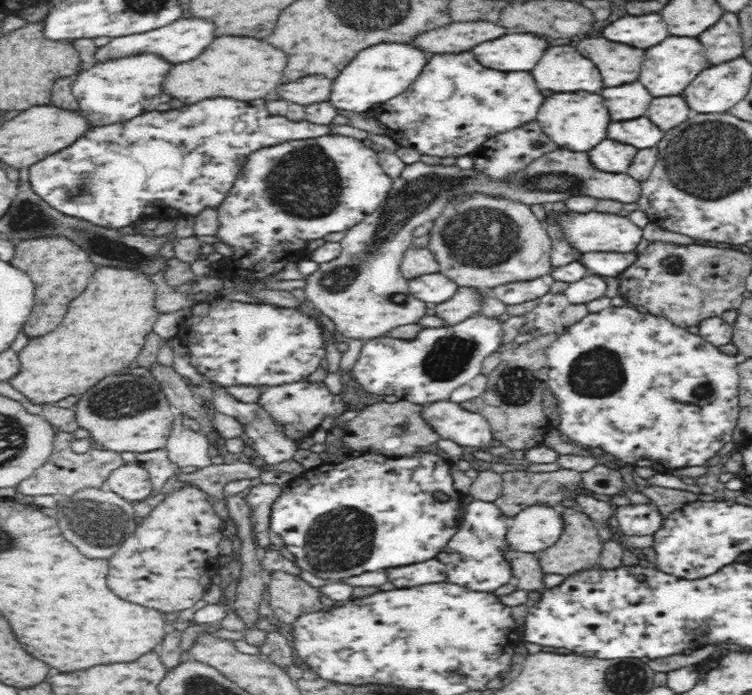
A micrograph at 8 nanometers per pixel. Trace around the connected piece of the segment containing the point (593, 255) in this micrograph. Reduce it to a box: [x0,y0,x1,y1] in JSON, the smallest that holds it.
[580,252,636,277]

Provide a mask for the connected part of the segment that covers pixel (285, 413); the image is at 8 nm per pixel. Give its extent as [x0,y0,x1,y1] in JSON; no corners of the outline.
[258,382,344,441]

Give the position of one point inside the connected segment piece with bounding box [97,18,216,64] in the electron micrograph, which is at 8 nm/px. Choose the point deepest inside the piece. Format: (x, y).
(186, 39)

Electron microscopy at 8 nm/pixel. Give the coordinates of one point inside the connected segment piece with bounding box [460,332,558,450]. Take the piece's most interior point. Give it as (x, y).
(514, 389)

